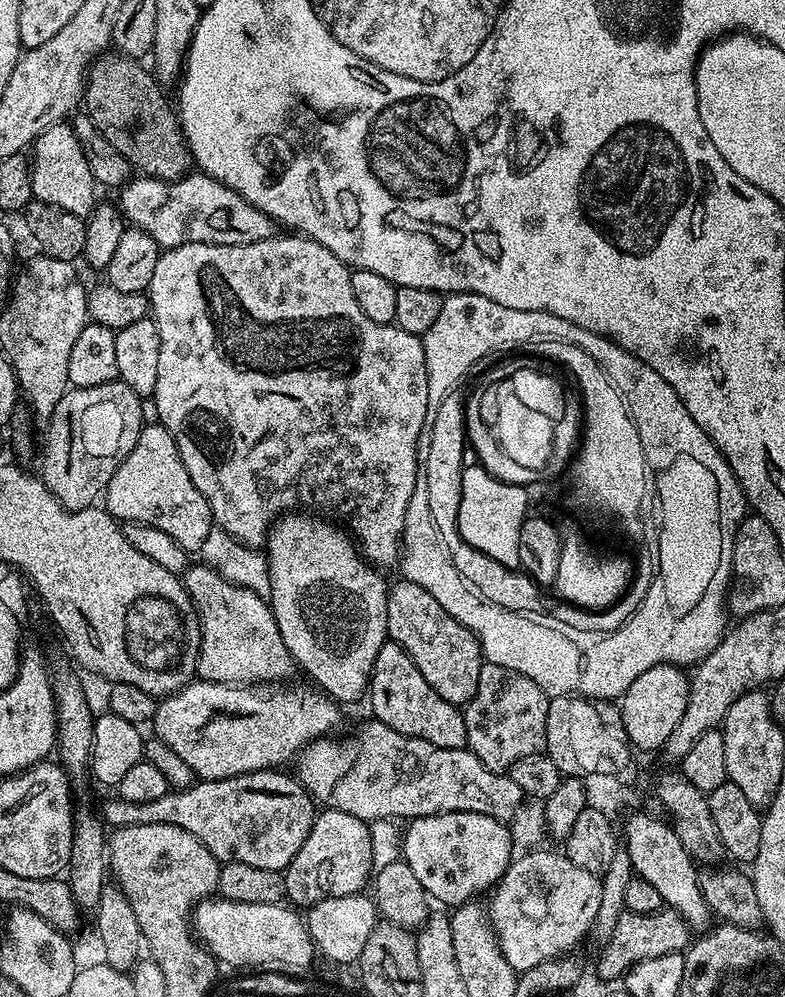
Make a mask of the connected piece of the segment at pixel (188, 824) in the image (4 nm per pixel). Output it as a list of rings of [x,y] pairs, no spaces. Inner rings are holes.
[[[265,770],[225,780],[200,780],[187,788],[169,790],[158,802],[126,802],[113,798],[102,816],[113,829],[173,824],[194,834],[216,860],[237,860],[246,862],[246,866],[258,866],[258,870],[283,873],[294,854],[298,854],[302,842],[306,842],[317,813],[310,793],[299,780],[286,773]]]

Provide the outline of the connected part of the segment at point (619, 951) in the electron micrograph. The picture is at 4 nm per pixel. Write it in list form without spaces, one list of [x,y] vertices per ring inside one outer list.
[[[625,910],[614,926],[614,934],[603,945],[596,972],[604,980],[619,981],[638,962],[646,958],[658,958],[662,954],[684,952],[690,944],[690,929],[681,916],[671,910],[661,910],[650,914],[638,914]]]

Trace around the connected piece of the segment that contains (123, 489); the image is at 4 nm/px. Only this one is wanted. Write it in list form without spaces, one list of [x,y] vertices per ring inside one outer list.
[[[159,422],[143,425],[134,448],[126,454],[104,489],[102,504],[117,521],[154,526],[170,534],[178,546],[189,550],[198,550],[202,542],[206,542],[206,534],[210,534],[214,527],[206,498],[202,498],[202,494],[198,494],[198,486],[190,482],[190,474],[186,474],[186,466],[182,462],[182,454],[178,454],[174,438]]]

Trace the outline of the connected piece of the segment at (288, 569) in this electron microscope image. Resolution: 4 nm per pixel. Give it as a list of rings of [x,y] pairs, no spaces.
[[[285,514],[268,530],[266,541],[266,555],[268,557],[268,581],[270,590],[268,596],[272,605],[272,613],[278,622],[278,630],[286,650],[290,650],[292,659],[301,669],[308,671],[308,676],[317,689],[323,690],[337,702],[344,700],[356,700],[360,695],[369,691],[372,683],[372,671],[374,670],[374,658],[378,656],[378,650],[388,640],[388,627],[386,626],[386,602],[388,601],[389,581],[384,581],[379,571],[364,559],[359,547],[354,543],[353,537],[343,527],[332,522],[325,522],[312,514]]]

